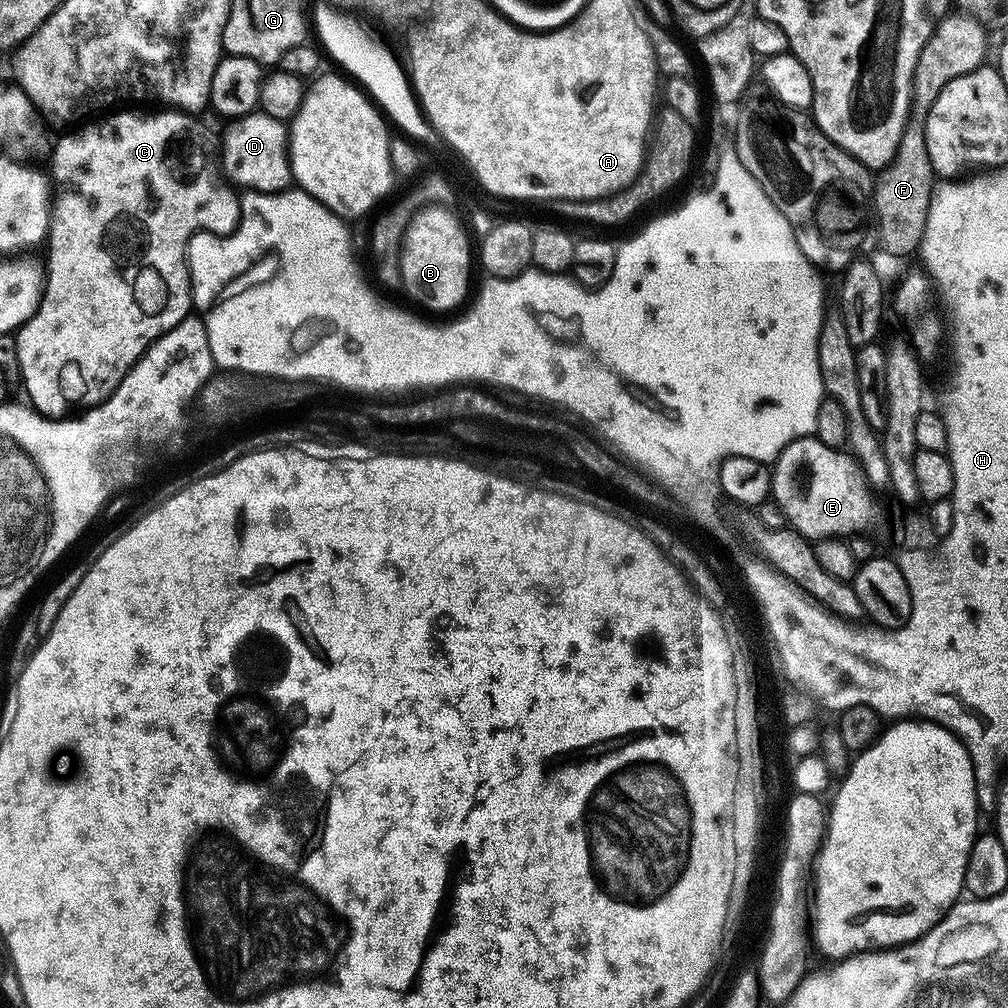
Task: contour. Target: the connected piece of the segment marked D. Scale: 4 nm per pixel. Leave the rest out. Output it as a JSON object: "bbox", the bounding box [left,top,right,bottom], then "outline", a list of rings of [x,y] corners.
{"bbox":[224,110,293,192],"outline":[[[259,110],[249,112],[247,116],[233,119],[224,132],[224,172],[233,185],[241,184],[241,189],[254,192],[282,192],[293,183],[292,161],[288,159],[289,129],[285,121],[270,118],[270,114]]]}

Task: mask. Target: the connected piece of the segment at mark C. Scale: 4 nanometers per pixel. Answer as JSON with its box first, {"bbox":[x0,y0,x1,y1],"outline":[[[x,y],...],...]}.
{"bbox":[16,110,240,418],"outline":[[[179,110],[165,111],[165,116],[160,112],[152,112],[149,116],[143,116],[140,112],[115,112],[108,114],[113,116],[105,115],[100,118],[105,120],[100,120],[97,124],[85,123],[85,128],[81,132],[72,132],[69,136],[62,137],[57,142],[56,149],[53,147],[50,152],[50,180],[54,185],[54,195],[50,200],[50,219],[46,237],[48,260],[46,259],[44,293],[35,314],[18,329],[16,341],[19,379],[24,380],[24,388],[29,396],[27,399],[39,415],[49,418],[64,418],[77,410],[87,410],[101,404],[120,385],[122,378],[126,378],[128,371],[140,361],[144,351],[159,336],[174,330],[178,322],[189,316],[194,308],[192,275],[188,273],[189,244],[197,234],[235,232],[237,224],[240,223],[240,196],[232,193],[233,189],[219,175],[216,177],[214,173],[208,172],[207,166],[204,165],[204,136],[196,132],[200,124],[196,121],[199,119],[195,115]]]}

